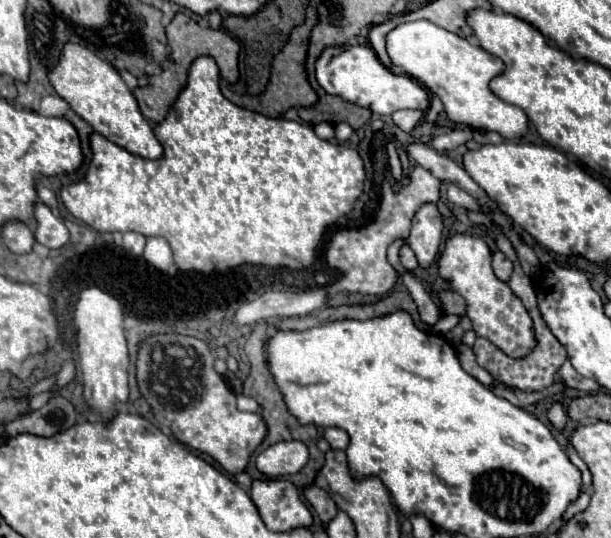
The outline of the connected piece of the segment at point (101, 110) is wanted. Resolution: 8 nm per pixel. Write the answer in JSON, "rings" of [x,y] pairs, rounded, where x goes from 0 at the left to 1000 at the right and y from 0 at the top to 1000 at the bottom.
{"rings":[[[106,78],[97,115],[80,130],[80,152],[90,171],[162,249],[234,294],[264,294],[267,275],[250,249],[247,230],[227,208],[214,167],[198,149],[195,134],[175,115],[155,104],[146,89]]]}

